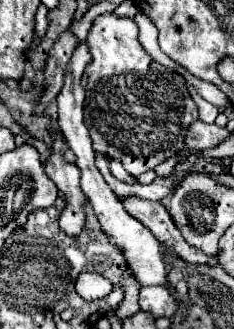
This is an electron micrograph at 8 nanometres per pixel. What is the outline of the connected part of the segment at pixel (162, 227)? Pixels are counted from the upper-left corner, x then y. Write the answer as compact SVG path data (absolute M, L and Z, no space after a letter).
M126 197L122 199L124 209L136 217L144 227L148 227L152 231L152 235L170 251L178 253L178 257L186 263L206 263L212 265L216 261L216 257L204 255L202 251L198 251L196 247L190 247L180 231L176 229L172 217L168 215L168 211L162 207L162 203L158 201L144 201L138 197Z

